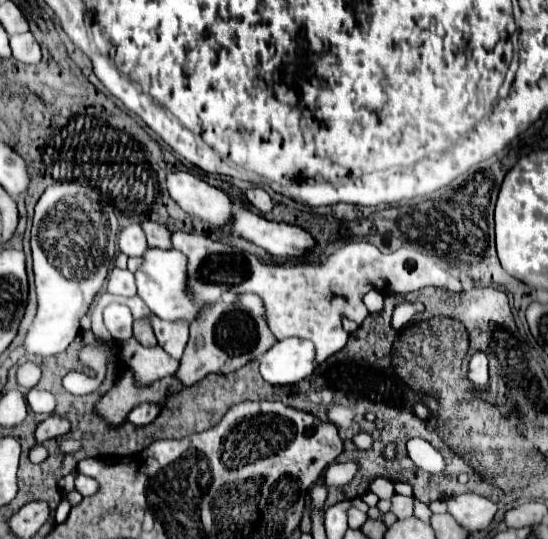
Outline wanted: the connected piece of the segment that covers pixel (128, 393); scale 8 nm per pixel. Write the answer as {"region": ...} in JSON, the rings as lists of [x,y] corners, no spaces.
{"region":[[[122,370],[120,378],[114,382],[112,390],[108,390],[100,402],[96,404],[96,412],[112,426],[118,426],[126,420],[128,412],[140,402],[164,402],[166,394],[180,392],[184,384],[172,374],[162,380],[156,380],[150,386],[136,386],[134,374],[130,370]]]}

